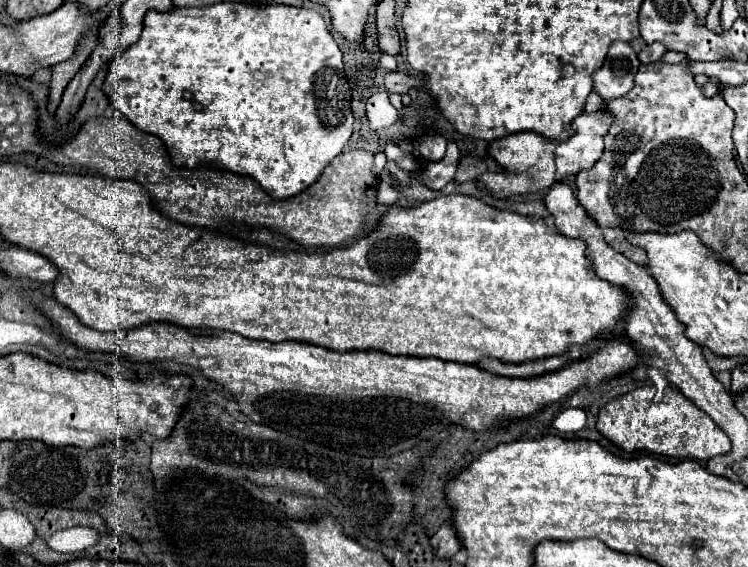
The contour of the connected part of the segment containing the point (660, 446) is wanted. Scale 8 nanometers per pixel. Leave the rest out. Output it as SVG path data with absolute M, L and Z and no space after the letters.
M667 386L661 402L655 402L655 388L631 390L605 404L597 416L597 430L625 452L647 450L661 456L709 460L731 450L729 436L675 386Z

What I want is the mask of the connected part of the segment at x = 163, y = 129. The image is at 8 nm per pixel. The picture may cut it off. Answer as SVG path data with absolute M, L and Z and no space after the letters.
M225 2L225 4L211 4L211 6L177 6L177 8L171 8L169 12L149 10L143 20L143 34L139 42L135 42L129 50L125 50L109 64L103 90L117 111L121 112L133 126L137 126L143 132L155 134L163 140L175 166L193 168L197 162L211 162L227 172L243 174L257 180L261 188L269 192L269 196L275 196L279 200L291 198L303 192L305 188L309 188L319 178L323 168L333 160L333 156L341 154L343 146L351 138L351 128L353 128L351 88L345 78L341 50L333 40L323 16L309 8L295 8L295 6L281 6L281 4L253 8L239 2Z

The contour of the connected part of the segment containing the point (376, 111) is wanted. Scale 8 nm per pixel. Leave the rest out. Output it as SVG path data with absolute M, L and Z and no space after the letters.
M379 92L367 100L367 116L369 116L371 128L385 128L397 120L399 112L391 106L389 94Z

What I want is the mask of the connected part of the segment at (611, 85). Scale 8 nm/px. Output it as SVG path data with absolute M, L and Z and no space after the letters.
M613 42L609 46L607 58L599 70L593 74L593 88L607 102L611 98L625 96L633 88L633 78L639 68L639 58L627 42Z

